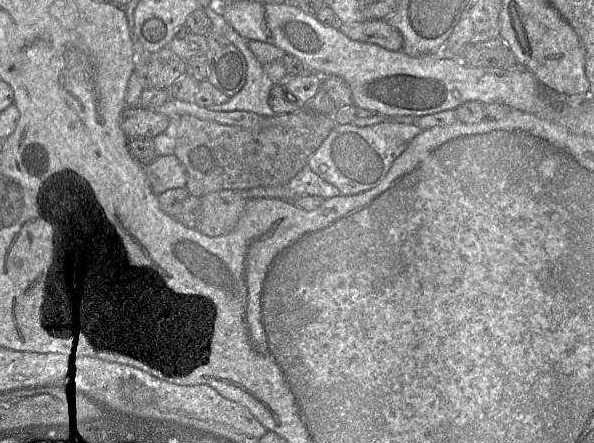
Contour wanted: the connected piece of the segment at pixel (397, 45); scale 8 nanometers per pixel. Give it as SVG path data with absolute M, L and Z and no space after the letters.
M386 20L339 24L338 29L354 41L376 44L390 51L401 51L403 48L402 34Z

